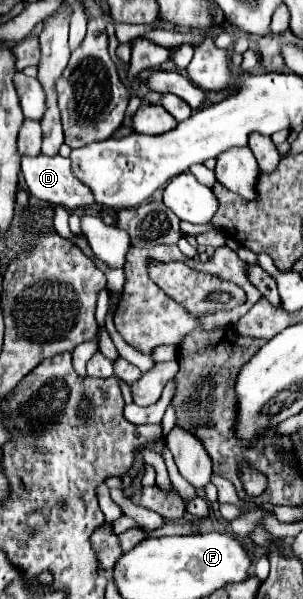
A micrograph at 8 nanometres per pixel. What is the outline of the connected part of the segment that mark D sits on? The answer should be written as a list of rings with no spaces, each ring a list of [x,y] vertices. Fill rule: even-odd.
[[[36,156],[36,158],[22,158],[22,174],[28,186],[28,192],[32,196],[36,196],[38,200],[48,202],[50,206],[62,206],[66,210],[76,210],[76,208],[86,208],[96,204],[94,202],[94,194],[92,190],[82,184],[70,170],[70,158],[62,158],[62,156]]]

